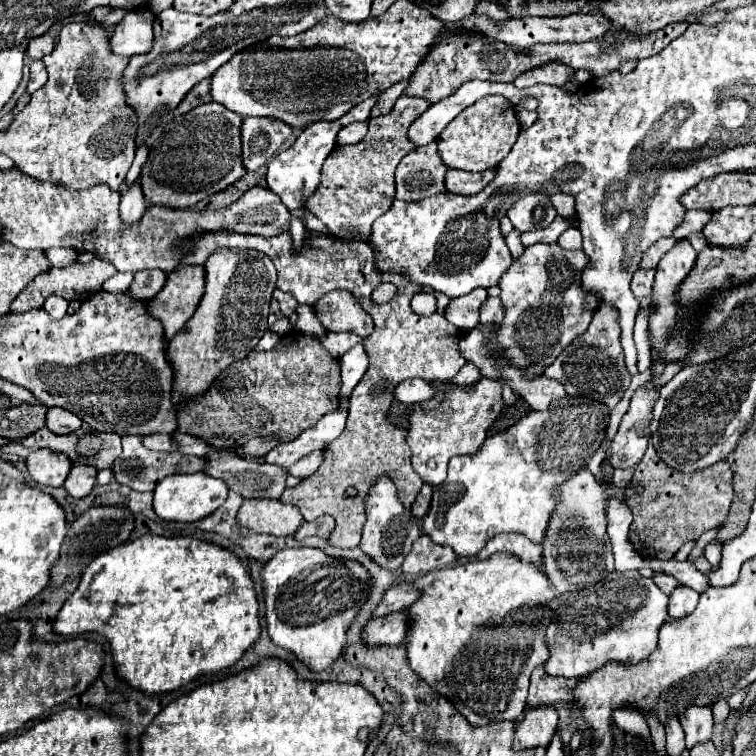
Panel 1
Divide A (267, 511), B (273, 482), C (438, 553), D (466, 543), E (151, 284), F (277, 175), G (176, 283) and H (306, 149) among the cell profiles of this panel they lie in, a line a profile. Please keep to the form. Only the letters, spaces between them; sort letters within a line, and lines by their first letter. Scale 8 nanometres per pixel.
A
B
C
D
E
F H
G

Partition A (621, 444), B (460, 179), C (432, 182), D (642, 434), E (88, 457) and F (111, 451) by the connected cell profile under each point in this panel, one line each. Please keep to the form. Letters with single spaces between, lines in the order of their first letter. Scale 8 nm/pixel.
A D
B
C
E F

